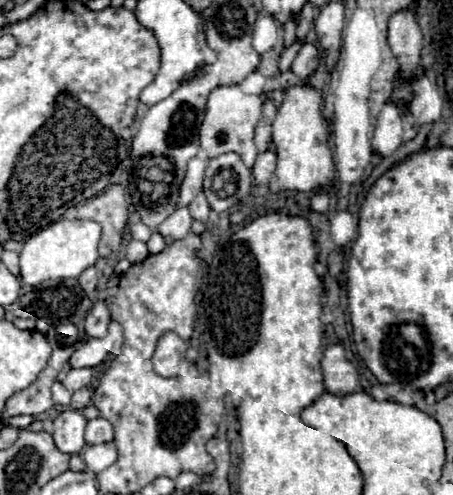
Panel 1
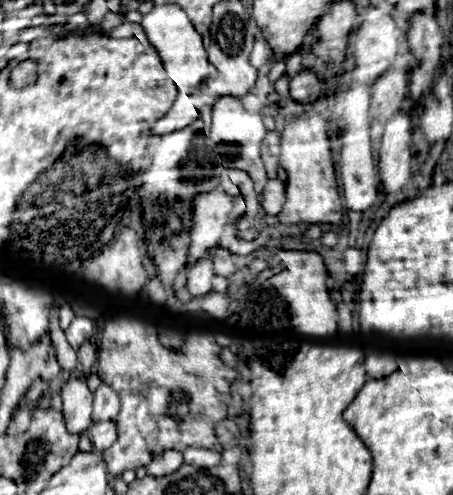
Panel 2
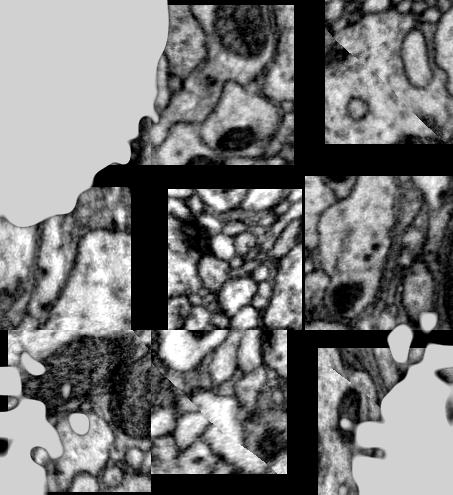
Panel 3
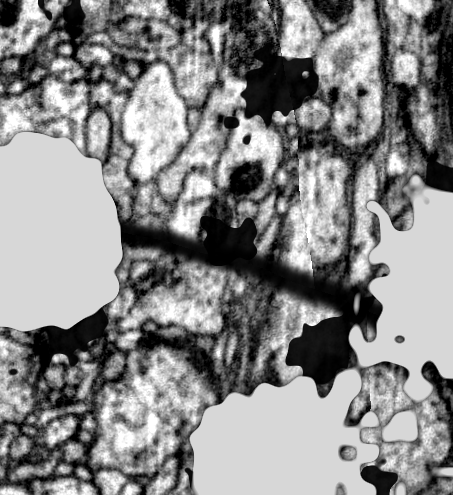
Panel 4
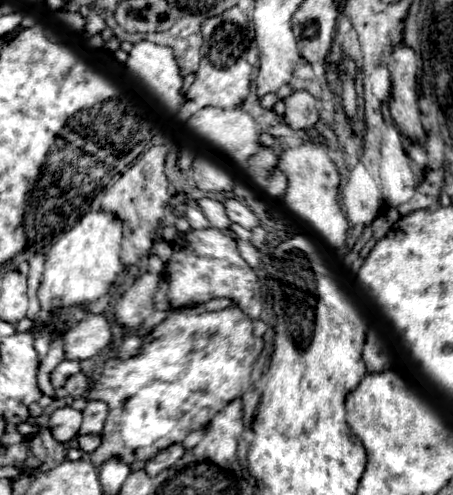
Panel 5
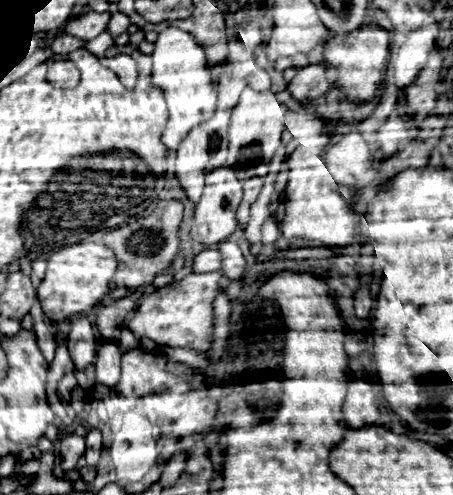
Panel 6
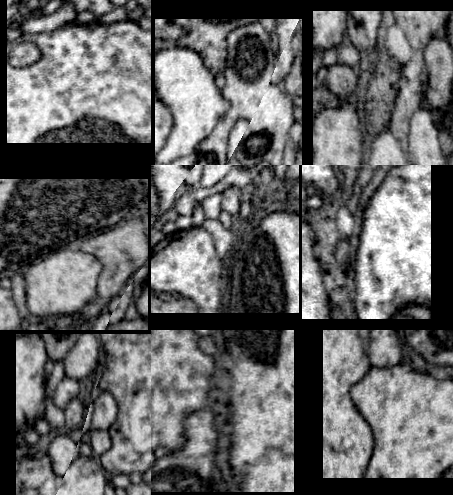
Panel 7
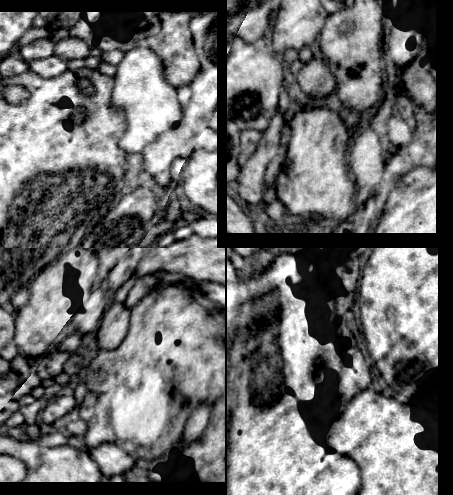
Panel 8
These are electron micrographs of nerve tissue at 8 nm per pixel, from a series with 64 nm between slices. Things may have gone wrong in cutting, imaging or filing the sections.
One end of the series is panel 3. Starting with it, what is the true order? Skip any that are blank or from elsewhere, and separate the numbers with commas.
3, 4, 8, 6, 5, 7, 2, 1

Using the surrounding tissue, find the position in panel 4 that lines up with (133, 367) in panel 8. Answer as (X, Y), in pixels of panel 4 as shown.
(131, 398)

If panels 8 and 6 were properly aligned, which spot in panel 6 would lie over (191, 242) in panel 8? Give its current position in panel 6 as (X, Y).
(185, 286)

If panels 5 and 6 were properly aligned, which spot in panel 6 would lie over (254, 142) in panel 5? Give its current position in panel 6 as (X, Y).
(277, 133)

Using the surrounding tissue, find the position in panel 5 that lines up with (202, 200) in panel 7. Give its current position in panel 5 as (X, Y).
(195, 199)

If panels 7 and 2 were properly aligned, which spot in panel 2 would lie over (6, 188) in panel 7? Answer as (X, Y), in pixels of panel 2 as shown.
(5, 210)

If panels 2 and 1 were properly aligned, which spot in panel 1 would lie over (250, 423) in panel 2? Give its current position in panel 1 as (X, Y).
(240, 435)

